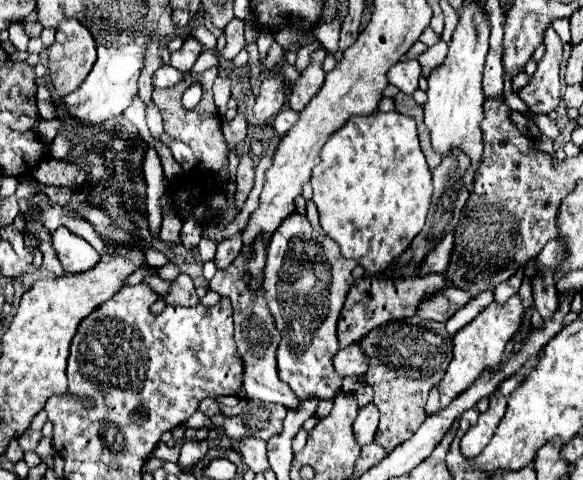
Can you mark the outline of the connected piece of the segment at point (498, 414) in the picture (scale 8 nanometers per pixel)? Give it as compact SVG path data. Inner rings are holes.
M500 394L490 396L490 406L484 414L480 414L480 420L476 426L472 426L464 438L462 438L462 454L468 458L478 456L478 452L482 452L482 448L486 448L486 444L490 442L494 435L494 430L500 422L500 418L504 416L504 404L506 398Z

